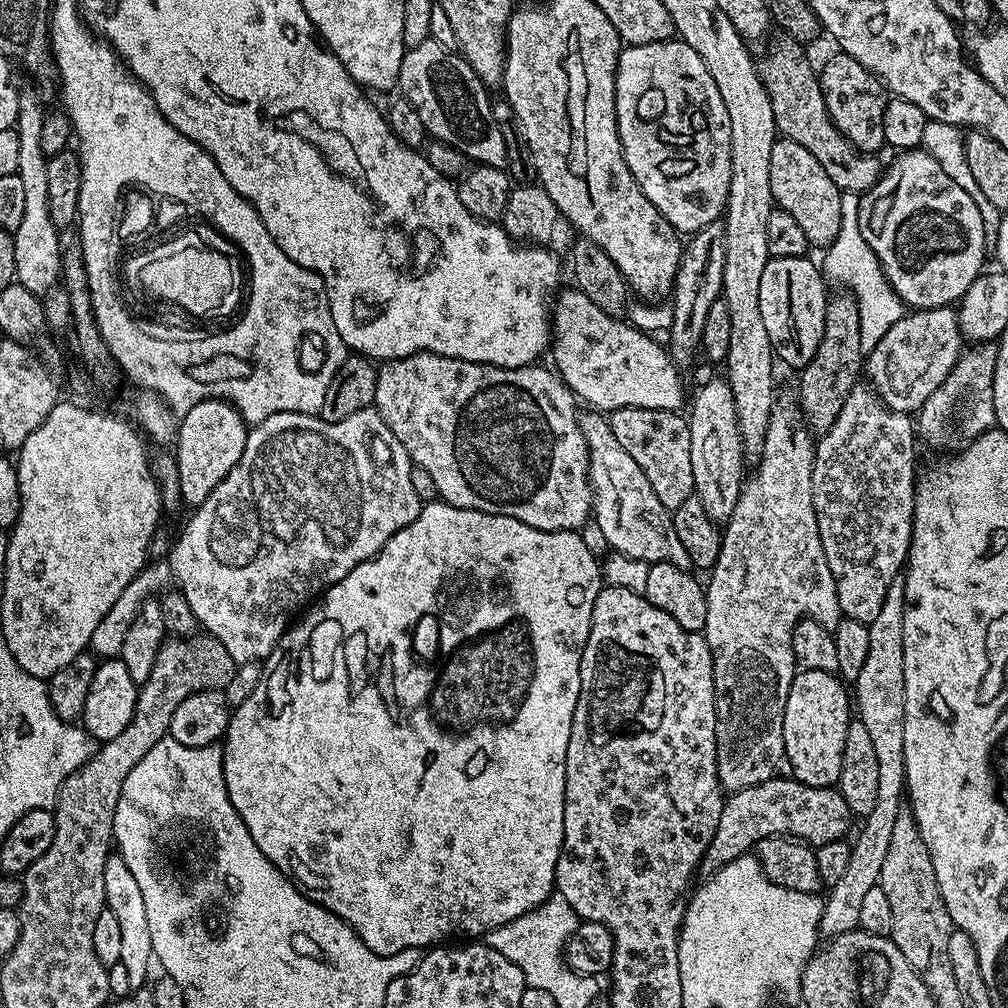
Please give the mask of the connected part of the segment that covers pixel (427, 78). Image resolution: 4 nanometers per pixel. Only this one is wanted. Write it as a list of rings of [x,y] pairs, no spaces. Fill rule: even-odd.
[[[429,38],[422,42],[422,46],[414,46],[405,51],[400,67],[400,78],[398,81],[399,95],[404,96],[418,110],[418,118],[422,118],[422,126],[428,131],[429,137],[440,140],[444,144],[454,146],[461,157],[468,156],[477,165],[485,164],[491,168],[507,169],[508,159],[506,158],[506,142],[502,138],[500,121],[497,113],[492,113],[492,104],[488,101],[489,89],[474,74],[474,70],[467,64],[459,51],[442,46],[436,40]]]

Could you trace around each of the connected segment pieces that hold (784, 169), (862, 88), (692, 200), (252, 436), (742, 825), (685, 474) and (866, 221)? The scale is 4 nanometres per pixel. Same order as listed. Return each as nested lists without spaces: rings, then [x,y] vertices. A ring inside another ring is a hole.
[[[777,139],[774,150],[770,150],[770,190],[775,207],[789,212],[801,224],[802,230],[806,230],[809,245],[816,247],[817,244],[820,250],[824,250],[834,242],[838,236],[838,226],[842,226],[842,193],[834,182],[830,182],[826,170],[822,170],[810,150],[798,146],[798,142],[793,140]]]
[[[835,54],[819,69],[820,89],[826,102],[826,110],[842,130],[842,134],[860,152],[879,153],[885,147],[882,134],[882,114],[886,110],[890,96],[880,79],[862,62],[854,62],[854,58],[843,54]]]
[[[673,38],[662,42],[650,42],[649,45],[627,45],[621,51],[616,67],[616,129],[622,146],[622,154],[626,158],[626,166],[632,177],[638,182],[642,194],[654,202],[654,206],[670,222],[673,230],[680,234],[693,234],[719,221],[728,206],[730,190],[730,114],[726,114],[726,102],[722,102],[722,94],[718,94],[718,86],[714,86],[714,78],[710,78],[710,70],[706,70],[706,62],[698,58],[698,54],[685,40]]]
[[[363,408],[358,414],[350,414],[350,418],[341,420],[326,420],[319,415],[307,416],[304,413],[270,414],[270,418],[266,418],[249,431],[246,446],[242,450],[242,458],[238,458],[238,462],[232,467],[230,474],[226,474],[226,478],[222,478],[222,482],[218,482],[218,486],[214,486],[214,494],[210,494],[210,498],[206,498],[206,502],[202,502],[200,507],[191,513],[192,517],[189,518],[184,533],[181,536],[179,533],[175,537],[172,551],[166,557],[166,563],[149,563],[132,579],[130,586],[126,586],[126,590],[122,590],[122,594],[118,594],[118,602],[114,602],[114,606],[110,606],[106,618],[102,618],[102,622],[98,622],[97,628],[94,629],[94,638],[90,645],[91,651],[100,658],[119,657],[122,642],[126,638],[126,633],[130,631],[130,622],[134,622],[140,607],[153,594],[169,587],[169,568],[173,578],[178,582],[176,584],[179,590],[184,593],[186,601],[189,602],[199,627],[207,635],[214,636],[218,642],[222,642],[222,646],[226,646],[230,658],[234,658],[234,662],[238,666],[251,660],[261,662],[267,660],[281,636],[288,631],[297,613],[307,609],[317,597],[327,592],[331,584],[342,582],[342,578],[346,578],[346,574],[350,574],[350,570],[354,570],[354,566],[358,566],[380,553],[382,546],[386,546],[386,542],[394,534],[398,534],[398,530],[402,530],[402,526],[410,526],[410,522],[414,522],[414,518],[418,518],[422,502],[418,498],[418,494],[414,494],[414,482],[410,482],[410,470],[413,466],[402,442],[398,442],[398,438],[394,438],[390,426],[386,426],[386,422],[382,422],[380,415],[372,408]]]
[[[773,778],[758,786],[746,786],[746,790],[733,792],[725,799],[718,830],[714,830],[714,838],[710,838],[710,846],[700,860],[701,873],[711,874],[726,866],[726,862],[751,853],[756,843],[767,836],[786,836],[813,846],[847,837],[854,817],[840,791],[835,787],[815,788],[795,778],[787,779]]]
[[[618,408],[616,412],[608,416],[610,430],[614,430],[614,438],[622,445],[622,450],[642,466],[646,474],[646,482],[650,482],[650,490],[670,510],[675,510],[686,502],[686,498],[694,495],[694,466],[690,466],[690,430],[687,419],[679,411],[663,412],[660,408]]]
[[[923,147],[910,148],[901,151],[892,160],[892,165],[885,167],[881,171],[878,182],[874,182],[874,186],[869,192],[863,193],[859,197],[858,203],[858,230],[862,234],[862,238],[866,238],[866,242],[870,246],[870,250],[878,258],[878,262],[882,266],[884,276],[890,282],[890,286],[898,294],[898,298],[909,309],[915,310],[918,308],[947,308],[955,305],[966,294],[966,290],[970,290],[970,286],[977,280],[978,277],[985,271],[984,251],[989,251],[990,236],[984,230],[982,222],[982,214],[976,205],[977,197],[971,192],[962,190],[962,186],[958,186],[954,182],[954,178],[950,178],[950,174],[946,174],[946,170],[942,170],[942,166],[938,166],[938,162],[929,152],[925,152]]]

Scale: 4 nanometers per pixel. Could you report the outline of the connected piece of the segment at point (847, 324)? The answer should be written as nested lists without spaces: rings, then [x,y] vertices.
[[[850,294],[833,295],[826,306],[826,318],[822,330],[822,342],[818,342],[818,350],[814,350],[814,358],[808,365],[799,369],[800,400],[798,407],[803,423],[809,432],[823,434],[834,426],[842,402],[850,394],[850,390],[862,376],[862,365],[866,353],[862,350],[862,338],[859,334],[860,315],[858,302]]]

